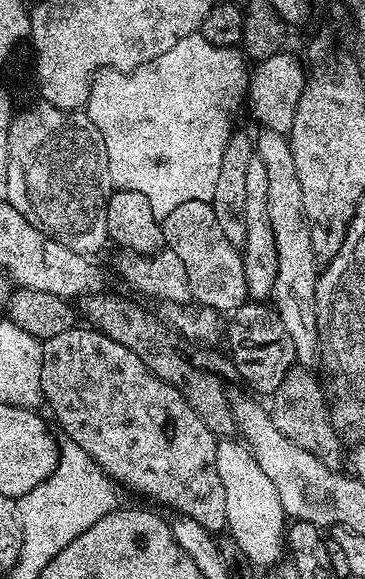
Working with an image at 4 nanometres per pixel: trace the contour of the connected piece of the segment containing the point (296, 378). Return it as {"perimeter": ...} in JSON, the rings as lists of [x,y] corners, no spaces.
{"perimeter":[[[299,363],[292,366],[286,379],[282,379],[278,391],[270,394],[272,422],[282,435],[286,435],[286,439],[290,439],[290,443],[298,443],[302,451],[310,451],[314,459],[326,463],[326,467],[336,471],[341,468],[340,464],[344,461],[344,445],[340,442],[342,433],[333,424],[334,419],[326,404],[326,393],[320,390],[320,385],[316,382],[316,377],[312,372],[311,368]]]}

